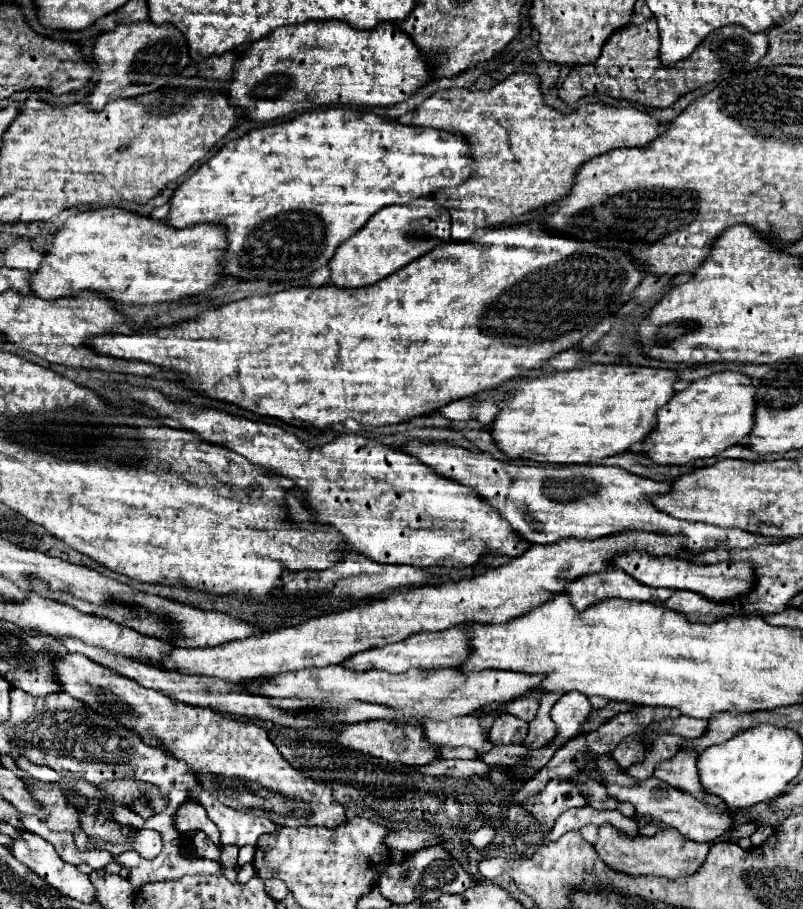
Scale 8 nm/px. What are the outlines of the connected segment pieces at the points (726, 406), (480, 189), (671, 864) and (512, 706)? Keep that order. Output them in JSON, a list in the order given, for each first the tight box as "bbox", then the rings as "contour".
[{"bbox":[642,371,756,465],"contour":[[[734,371],[712,373],[676,393],[676,397],[660,409],[656,433],[648,437],[642,453],[660,465],[684,465],[694,459],[720,455],[724,449],[744,443],[742,439],[752,433],[754,413],[756,385],[752,383],[752,377]]]},{"bbox":[412,73,662,237],"contour":[[[514,73],[488,91],[478,91],[478,89],[438,91],[418,107],[412,123],[420,127],[446,129],[450,133],[462,133],[472,145],[472,153],[476,157],[474,177],[470,177],[464,185],[456,189],[440,189],[434,193],[436,201],[442,207],[450,209],[452,221],[458,219],[462,221],[460,223],[462,237],[465,233],[473,234],[478,227],[490,227],[490,225],[496,227],[530,209],[556,203],[560,197],[566,197],[570,193],[574,177],[586,161],[618,147],[646,147],[650,141],[662,135],[660,121],[636,107],[616,109],[600,101],[592,105],[582,105],[572,113],[562,113],[554,107],[548,107],[540,91],[540,77],[536,77],[534,73]]]},{"bbox":[596,825,710,879],"contour":[[[600,825],[598,827],[598,839],[596,839],[596,855],[614,871],[620,871],[620,873],[626,873],[626,875],[660,875],[660,877],[666,877],[666,879],[680,879],[680,877],[688,877],[692,875],[698,865],[702,865],[704,857],[708,855],[708,849],[710,845],[708,843],[696,843],[696,841],[690,841],[686,837],[682,837],[680,833],[676,833],[676,829],[664,829],[652,837],[644,837],[644,835],[634,835],[630,837],[628,833],[612,827],[612,825]]]},{"bbox":[500,697,540,721],"contour":[[[522,697],[522,699],[516,699],[512,703],[508,703],[504,709],[500,711],[506,711],[506,713],[512,713],[524,721],[532,721],[536,717],[540,709],[540,703],[534,699],[534,697]]]}]

